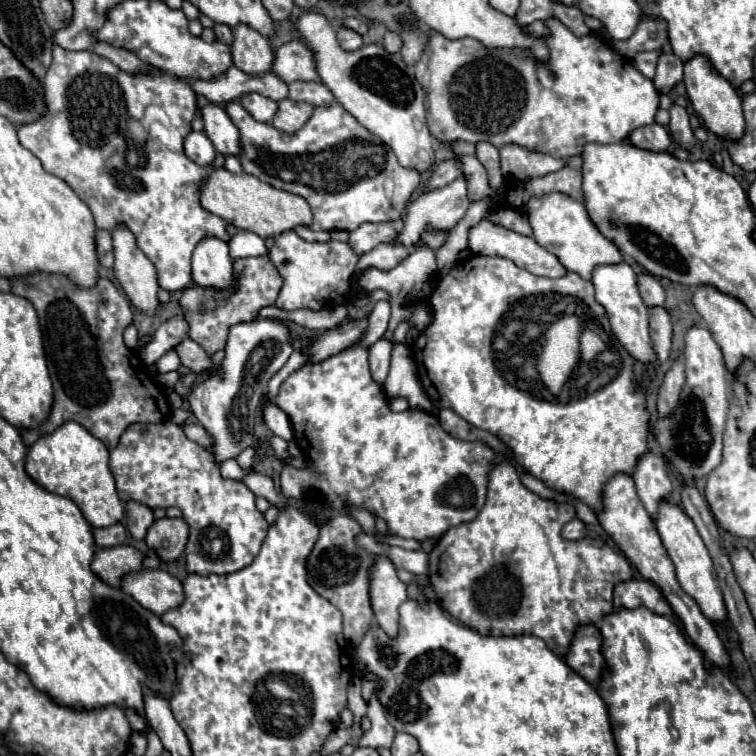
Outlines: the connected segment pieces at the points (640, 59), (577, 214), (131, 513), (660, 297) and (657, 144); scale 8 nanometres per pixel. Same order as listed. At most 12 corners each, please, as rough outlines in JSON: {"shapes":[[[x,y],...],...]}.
{"shapes":[[[641,51],[633,65],[647,77],[655,77],[659,51]],[[565,193],[531,197],[533,239],[589,281],[623,261]],[[127,501],[127,529],[141,541],[153,521],[153,511]],[[649,273],[637,275],[647,309],[663,305],[665,291]],[[659,123],[639,127],[627,139],[641,149],[667,151],[673,143]]]}

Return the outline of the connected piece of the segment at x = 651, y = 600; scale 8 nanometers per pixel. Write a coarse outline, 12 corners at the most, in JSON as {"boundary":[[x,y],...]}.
{"boundary":[[643,579],[619,583],[613,607],[647,609],[671,617],[661,591]]}

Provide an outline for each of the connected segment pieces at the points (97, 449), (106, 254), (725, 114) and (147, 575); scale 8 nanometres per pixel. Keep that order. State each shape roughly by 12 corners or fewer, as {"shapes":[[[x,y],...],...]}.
{"shapes":[[[75,421],[25,471],[75,501],[91,527],[123,517],[109,451]],[[95,231],[95,251],[103,269],[113,267],[111,233]],[[705,55],[685,61],[687,95],[713,133],[743,133],[739,91]],[[161,569],[129,571],[121,591],[155,615],[183,601]]]}

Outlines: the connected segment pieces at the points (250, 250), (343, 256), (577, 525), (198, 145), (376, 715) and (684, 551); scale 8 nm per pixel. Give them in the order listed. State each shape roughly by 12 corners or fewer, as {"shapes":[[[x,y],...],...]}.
{"shapes":[[[239,231],[229,239],[231,257],[268,254],[265,239]],[[285,231],[269,249],[283,311],[327,309],[351,293],[357,255]],[[575,517],[563,525],[563,539],[585,537],[585,523]],[[205,133],[185,137],[185,155],[201,167],[215,159],[215,147]],[[373,695],[367,717],[371,729],[357,747],[387,747],[395,737],[383,707]],[[661,501],[655,527],[681,589],[725,621],[719,579],[691,517]]]}

